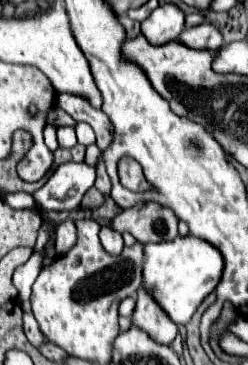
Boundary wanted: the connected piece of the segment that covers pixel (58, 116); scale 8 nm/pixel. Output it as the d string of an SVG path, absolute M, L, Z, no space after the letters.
M56 107L56 111L52 111L52 115L48 115L48 123L50 125L58 125L58 127L62 127L62 125L74 127L76 125L76 121L66 111L62 111L60 107Z

